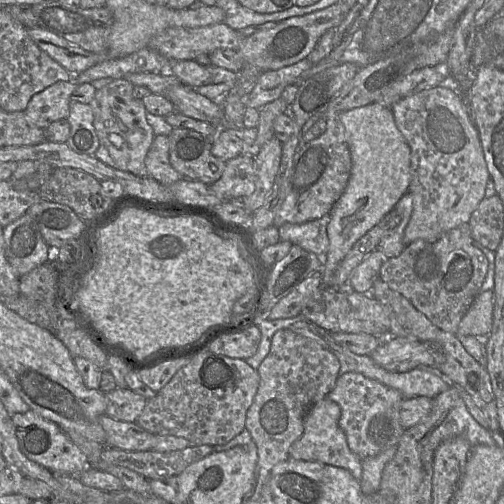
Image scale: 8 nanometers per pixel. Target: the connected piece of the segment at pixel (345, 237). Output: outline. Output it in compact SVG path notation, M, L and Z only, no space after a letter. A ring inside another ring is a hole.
M372 103L343 111L340 119L351 154L351 171L342 195L329 213L329 248L321 267L325 288L331 288L331 278L353 245L394 209L410 184L411 151L395 124L391 109Z

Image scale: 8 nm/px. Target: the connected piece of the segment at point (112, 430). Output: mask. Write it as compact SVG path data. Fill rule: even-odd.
M106 414L100 417L100 424L106 434L106 444L125 451L148 451L154 448L154 436L135 422L115 420Z

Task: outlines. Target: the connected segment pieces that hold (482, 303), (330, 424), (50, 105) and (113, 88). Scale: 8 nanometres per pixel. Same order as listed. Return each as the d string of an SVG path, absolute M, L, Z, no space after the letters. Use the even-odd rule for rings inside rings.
M481 291L462 317L457 336L486 338L493 324L494 291Z
M327 396L314 404L304 417L304 432L289 449L289 457L294 460L317 461L347 469L357 480L363 473L362 459L351 451L345 432L339 426L340 406Z
M74 79L58 81L33 95L24 110L27 122L31 126L46 129L52 122L67 119L71 95L76 86Z
M125 78L113 79L108 85L97 90L89 103L94 115L93 125L99 138L99 147L94 157L116 170L145 177L148 176L145 158L155 135L147 122L145 105L141 99L134 96L133 87Z

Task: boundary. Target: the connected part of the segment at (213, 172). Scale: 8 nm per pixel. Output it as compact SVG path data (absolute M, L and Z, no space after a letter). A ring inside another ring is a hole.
M174 128L168 138L170 164L183 179L200 181L206 185L212 185L220 179L226 162L212 154L211 135Z

